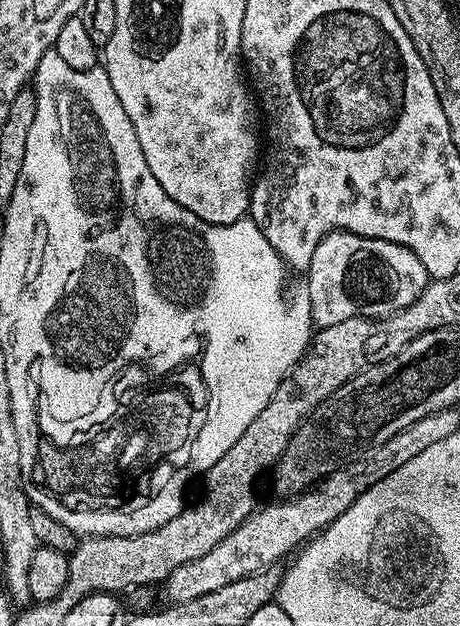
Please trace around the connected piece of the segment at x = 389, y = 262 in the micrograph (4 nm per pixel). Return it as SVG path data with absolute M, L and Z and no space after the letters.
M328 232L321 239L319 246L315 246L315 254L311 254L308 276L307 295L313 323L318 329L335 326L335 322L347 322L347 318L356 316L366 316L369 320L394 316L399 310L411 306L411 302L415 302L415 298L423 294L431 279L423 262L419 262L419 258L411 254L411 250L395 242L367 238L350 232Z

